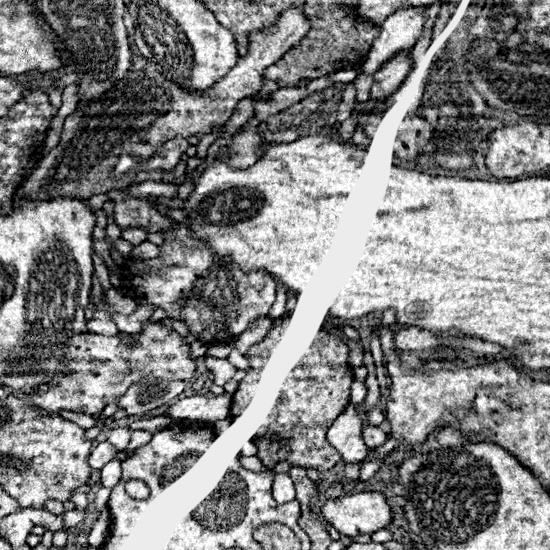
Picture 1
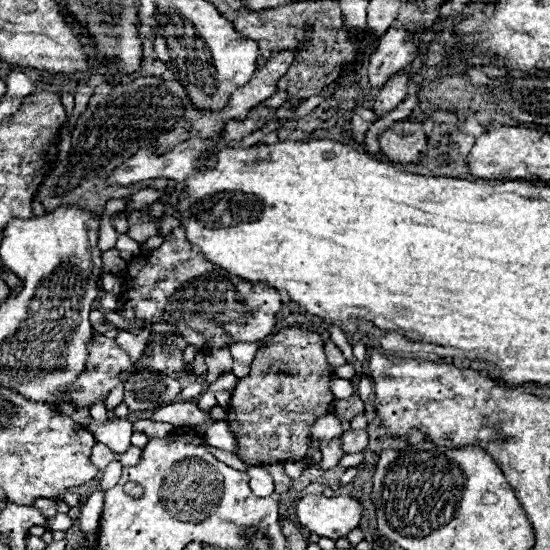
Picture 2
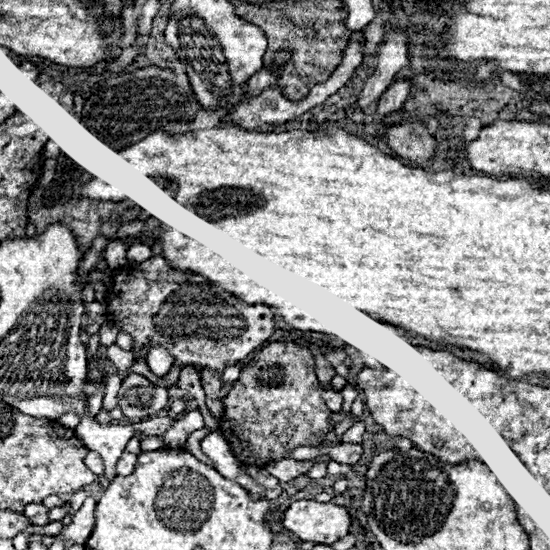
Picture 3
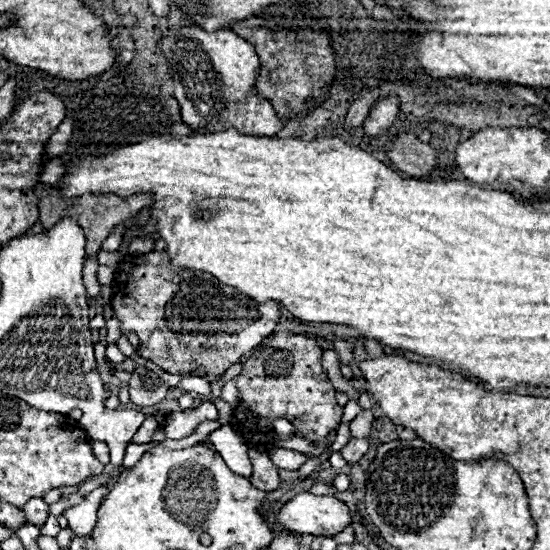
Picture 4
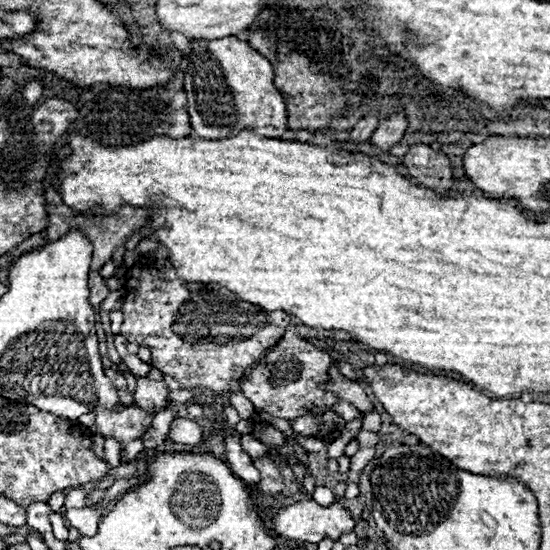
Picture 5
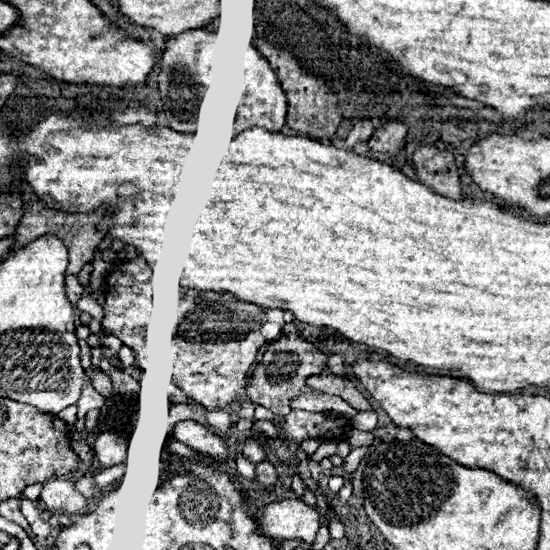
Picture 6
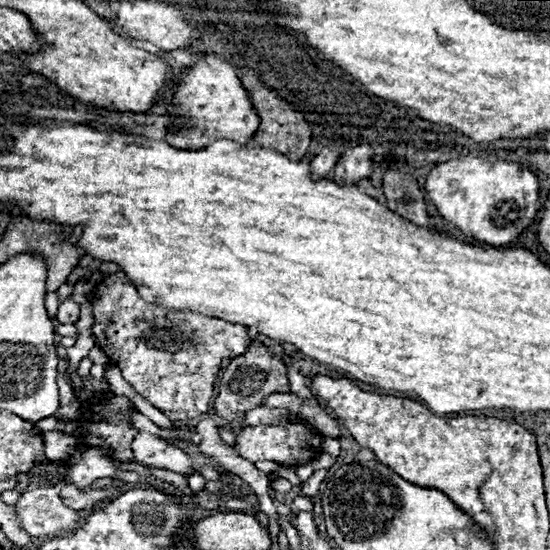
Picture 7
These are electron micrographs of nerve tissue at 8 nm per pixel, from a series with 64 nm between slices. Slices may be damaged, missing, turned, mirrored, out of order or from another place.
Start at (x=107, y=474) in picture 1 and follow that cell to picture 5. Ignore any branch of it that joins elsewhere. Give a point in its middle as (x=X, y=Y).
(x=45, y=319)

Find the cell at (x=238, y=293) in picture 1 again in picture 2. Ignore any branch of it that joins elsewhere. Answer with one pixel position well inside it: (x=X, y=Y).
(x=175, y=286)

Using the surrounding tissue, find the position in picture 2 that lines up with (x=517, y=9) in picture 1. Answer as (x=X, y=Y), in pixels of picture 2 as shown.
(x=522, y=19)

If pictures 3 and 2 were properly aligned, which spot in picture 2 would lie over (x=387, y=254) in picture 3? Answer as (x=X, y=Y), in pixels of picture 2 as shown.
(x=379, y=264)

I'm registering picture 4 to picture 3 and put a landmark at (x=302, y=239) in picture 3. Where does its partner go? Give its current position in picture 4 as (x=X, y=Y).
(x=295, y=248)

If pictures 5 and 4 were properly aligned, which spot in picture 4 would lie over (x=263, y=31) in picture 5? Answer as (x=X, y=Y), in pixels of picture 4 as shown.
(x=252, y=26)

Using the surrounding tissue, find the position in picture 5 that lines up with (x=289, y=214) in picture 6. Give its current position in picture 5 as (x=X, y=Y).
(x=286, y=217)

